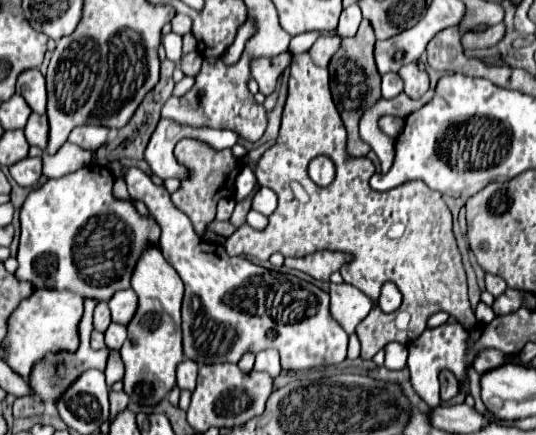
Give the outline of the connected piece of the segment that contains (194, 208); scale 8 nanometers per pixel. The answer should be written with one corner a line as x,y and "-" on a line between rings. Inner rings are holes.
181,139
175,147
175,155
177,155
179,163
189,167
191,177
181,181
181,189
171,195
171,201
173,201
173,205
177,205
191,219
195,231
201,235
207,229
207,225
215,219
217,201
223,199
223,197
233,195
235,177
237,177
241,165
239,165
239,159
235,159
231,155
231,149
209,151
209,147
205,147
203,143
191,141
191,139

